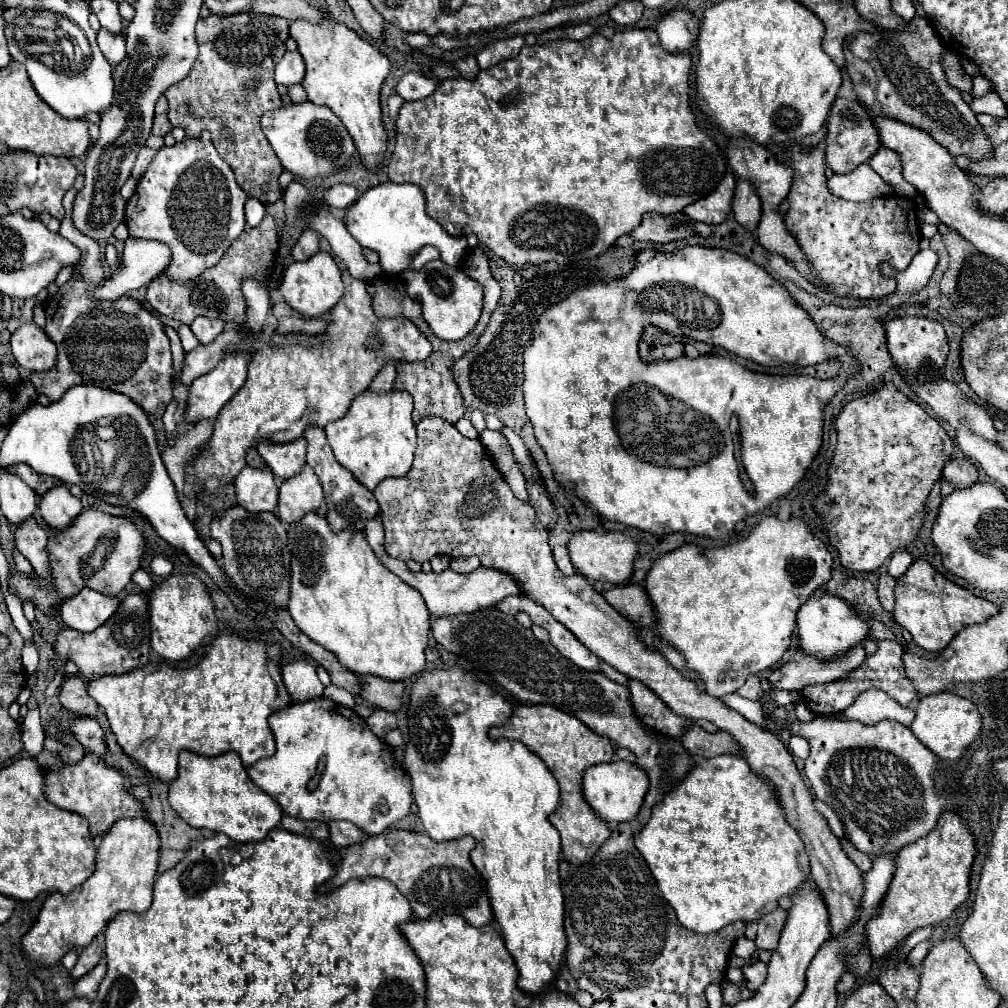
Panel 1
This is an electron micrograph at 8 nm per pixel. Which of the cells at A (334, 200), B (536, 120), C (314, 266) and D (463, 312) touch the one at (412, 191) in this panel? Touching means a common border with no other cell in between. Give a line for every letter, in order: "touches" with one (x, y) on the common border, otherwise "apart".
A: touches (352, 203)
B: touches (426, 207)
C: apart
D: touches (447, 263)

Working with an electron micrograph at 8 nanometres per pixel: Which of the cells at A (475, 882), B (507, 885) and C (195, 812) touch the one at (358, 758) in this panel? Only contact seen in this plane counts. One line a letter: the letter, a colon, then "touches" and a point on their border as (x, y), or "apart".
A: touches (379, 833)
B: touches (411, 785)
C: touches (264, 791)

